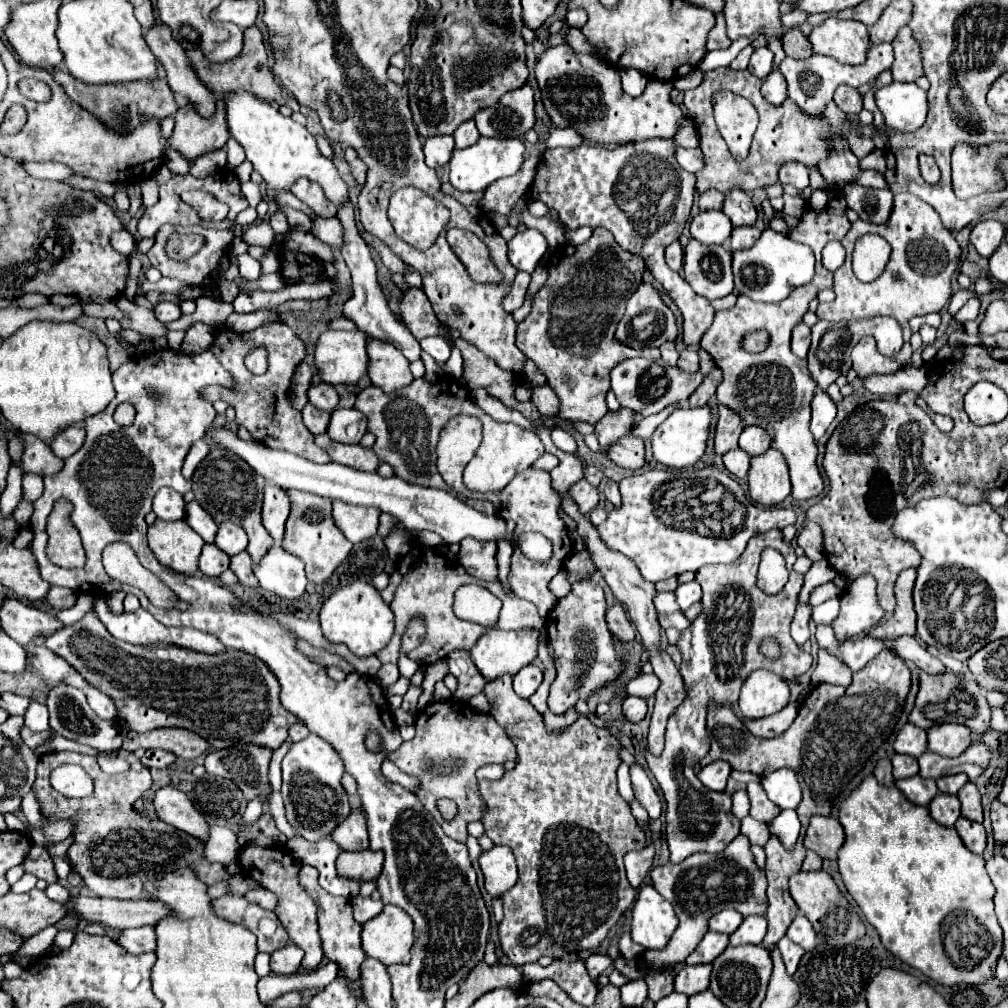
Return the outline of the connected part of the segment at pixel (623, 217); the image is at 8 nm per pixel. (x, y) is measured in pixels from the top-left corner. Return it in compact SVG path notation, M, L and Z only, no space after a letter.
M650 138L644 142L628 142L620 144L616 148L602 148L592 144L582 144L576 148L554 148L550 152L544 152L534 182L528 190L528 196L532 200L544 202L548 208L558 210L560 220L566 228L578 228L578 226L604 226L610 230L616 238L616 242L626 248L632 254L638 254L644 258L646 266L654 274L656 282L664 286L664 290L676 300L682 318L684 318L684 342L690 346L698 346L704 332L712 324L714 308L706 298L700 298L688 284L678 276L678 272L672 272L664 262L664 250L668 244L676 242L684 230L684 224L690 218L692 202L694 202L694 182L696 176L684 172L676 162L676 142L674 138Z

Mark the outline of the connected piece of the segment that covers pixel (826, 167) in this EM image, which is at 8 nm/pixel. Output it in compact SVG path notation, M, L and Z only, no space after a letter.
M840 142L832 144L832 156L828 160L824 160L824 164L820 164L818 168L820 168L820 174L826 182L826 186L860 184L860 186L868 186L868 188L888 188L888 184L880 172L868 170L868 176L864 176L864 170L860 168L860 160L852 152L848 152L848 148Z

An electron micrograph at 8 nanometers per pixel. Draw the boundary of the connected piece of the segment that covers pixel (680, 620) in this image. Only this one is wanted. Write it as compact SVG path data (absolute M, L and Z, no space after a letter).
M676 612L676 614L672 614L672 616L668 616L668 618L664 618L664 616L660 616L660 624L662 624L662 628L678 628L678 630L684 630L684 628L688 628L690 626L690 620L682 614L682 612Z

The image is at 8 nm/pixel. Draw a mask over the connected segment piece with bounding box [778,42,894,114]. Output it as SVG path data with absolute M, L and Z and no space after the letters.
M884 42L884 44L878 44L878 46L872 46L870 48L870 54L868 54L868 60L860 66L850 66L850 64L840 64L838 60L832 60L832 58L826 58L826 56L820 56L820 54L812 54L810 58L806 60L792 60L790 56L784 58L784 62L778 66L778 70L784 74L786 82L788 82L788 96L800 106L804 108L804 112L810 112L810 114L820 114L822 108L826 106L826 102L832 100L832 94L836 90L836 86L840 84L848 84L852 88L858 88L866 82L872 82L876 80L876 76L884 70L890 70L894 64L894 50L892 50L892 44Z

